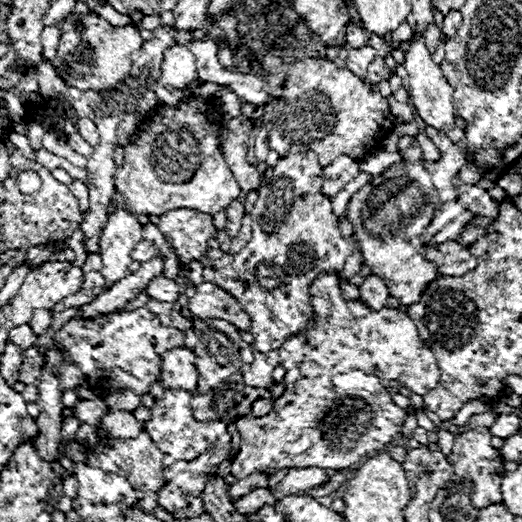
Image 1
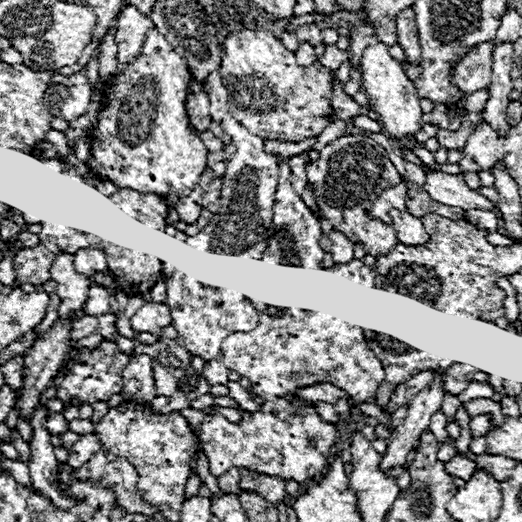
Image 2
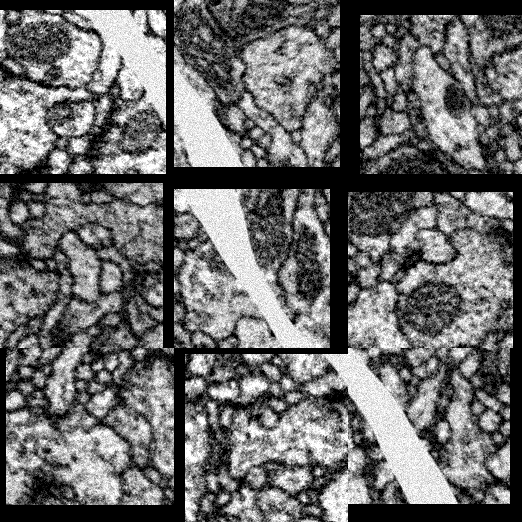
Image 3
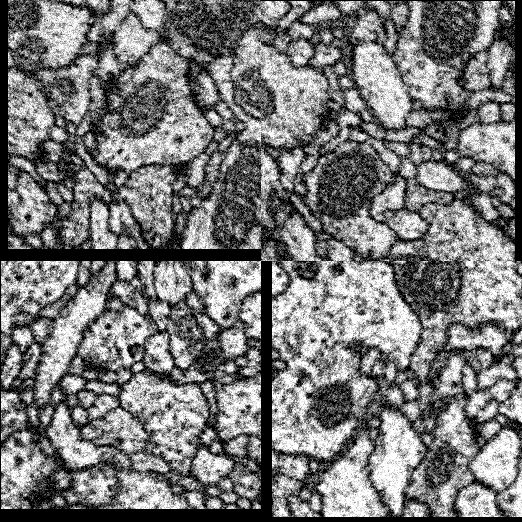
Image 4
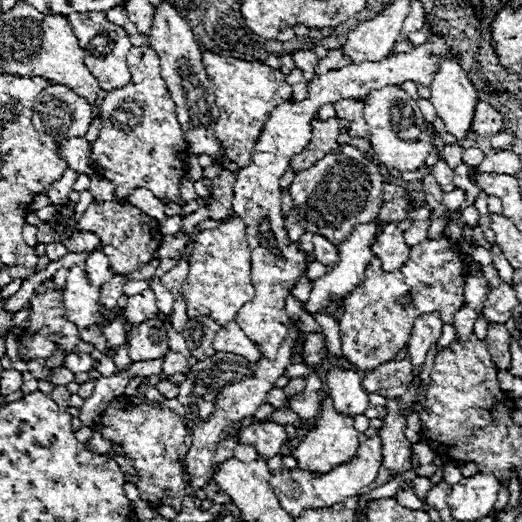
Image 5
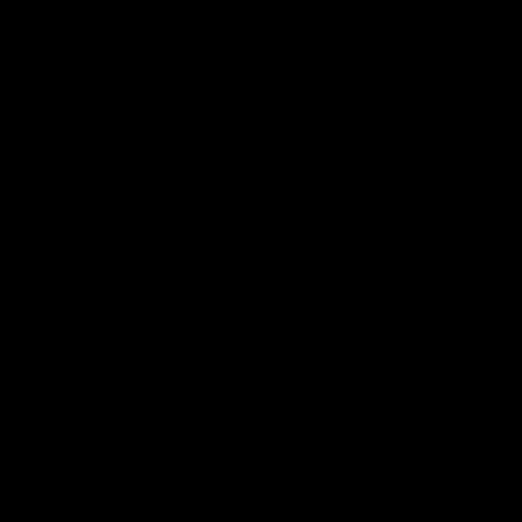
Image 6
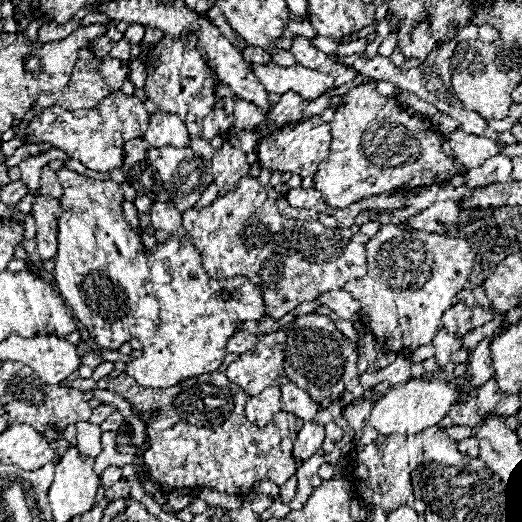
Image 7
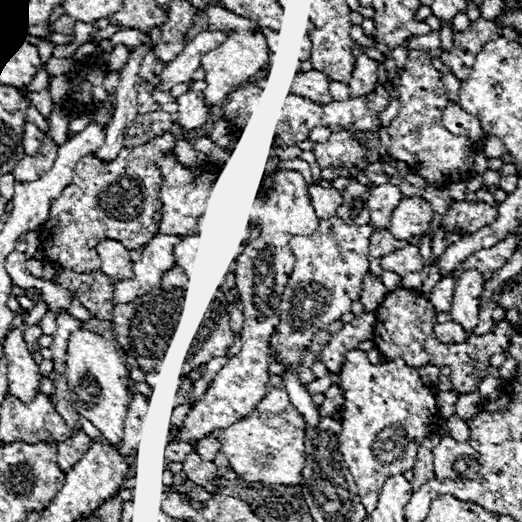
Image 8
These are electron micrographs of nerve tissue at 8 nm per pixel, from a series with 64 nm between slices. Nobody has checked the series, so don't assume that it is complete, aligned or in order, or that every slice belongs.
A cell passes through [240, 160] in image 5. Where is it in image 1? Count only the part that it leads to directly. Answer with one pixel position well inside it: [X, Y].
[318, 108]

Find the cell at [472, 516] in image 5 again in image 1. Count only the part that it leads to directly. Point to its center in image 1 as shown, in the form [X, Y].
[520, 489]

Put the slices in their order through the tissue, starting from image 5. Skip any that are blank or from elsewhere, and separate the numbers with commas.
5, 8, 3, 2, 4, 7, 1

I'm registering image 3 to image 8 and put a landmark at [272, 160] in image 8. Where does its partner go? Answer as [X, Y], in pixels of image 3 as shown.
[324, 384]

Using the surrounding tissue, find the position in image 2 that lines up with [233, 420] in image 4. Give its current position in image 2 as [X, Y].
[221, 455]

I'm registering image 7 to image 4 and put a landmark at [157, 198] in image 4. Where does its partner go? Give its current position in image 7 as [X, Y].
[291, 153]

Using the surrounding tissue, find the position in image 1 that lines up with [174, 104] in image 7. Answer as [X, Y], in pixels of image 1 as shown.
[151, 357]

